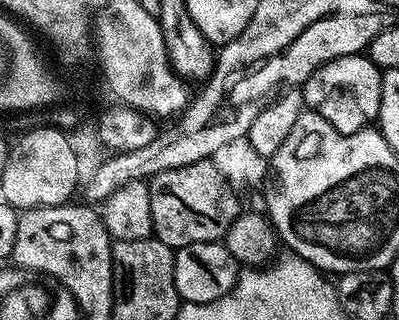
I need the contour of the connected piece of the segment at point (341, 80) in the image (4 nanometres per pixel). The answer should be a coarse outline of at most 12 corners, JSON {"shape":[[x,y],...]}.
{"shape":[[368,56],[320,65],[300,86],[335,131],[377,121],[382,70]]}

